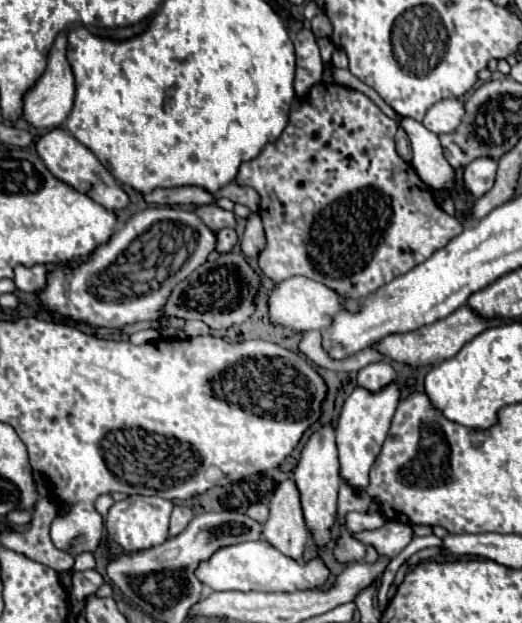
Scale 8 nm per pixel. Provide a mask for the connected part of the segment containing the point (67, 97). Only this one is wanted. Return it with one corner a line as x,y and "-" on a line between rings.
64,30
56,36
54,46
50,48
46,72
38,78
34,88
30,92
26,92
26,96
24,96
24,120
28,120
36,128
60,126
72,110
72,104
74,104
74,76
72,76
72,68
66,60
66,48
68,48
68,32

